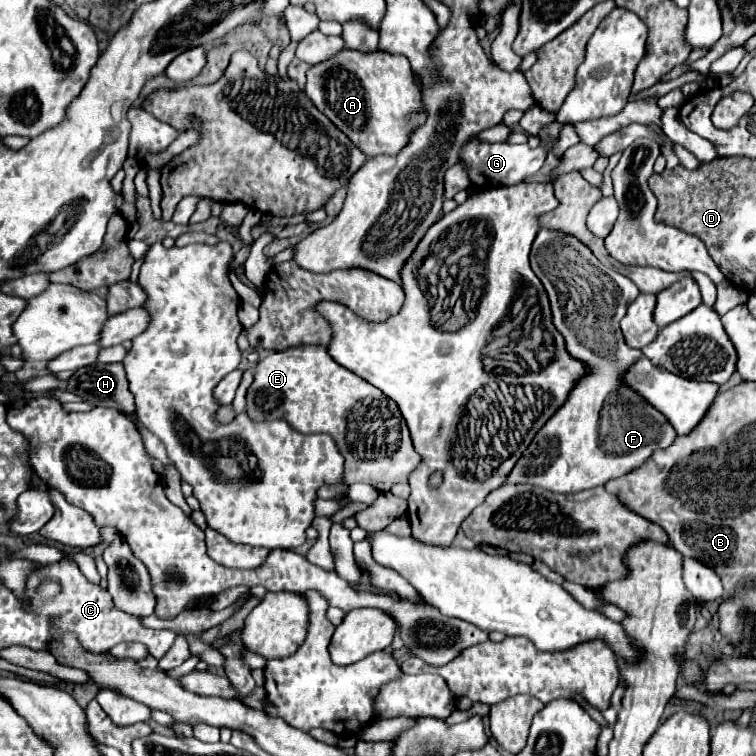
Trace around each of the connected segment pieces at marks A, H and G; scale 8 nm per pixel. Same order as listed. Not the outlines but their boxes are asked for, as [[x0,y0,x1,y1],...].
[[304,49,424,157],[66,363,134,415],[462,121,562,185]]

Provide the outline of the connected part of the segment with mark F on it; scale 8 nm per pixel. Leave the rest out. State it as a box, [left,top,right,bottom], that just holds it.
[506,231,676,495]

